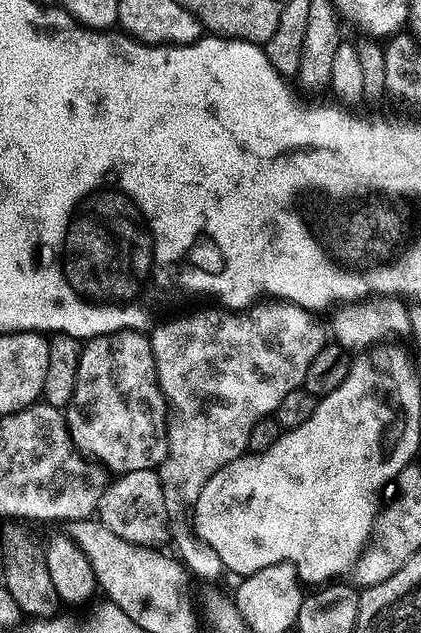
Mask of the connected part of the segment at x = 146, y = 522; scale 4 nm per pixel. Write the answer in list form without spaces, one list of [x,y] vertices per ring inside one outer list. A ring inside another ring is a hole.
[[[153,468],[123,472],[118,481],[107,483],[106,490],[98,503],[97,519],[101,520],[112,534],[120,534],[133,544],[161,549],[171,543],[168,510],[164,510],[162,480]],[[166,544],[166,545],[162,545]]]

